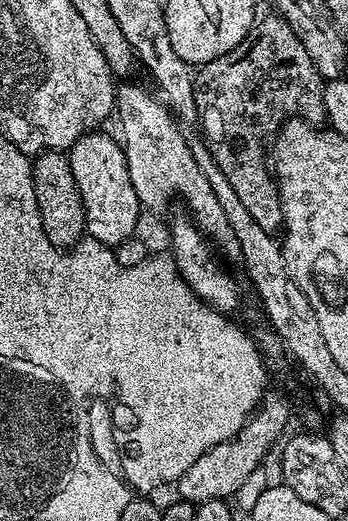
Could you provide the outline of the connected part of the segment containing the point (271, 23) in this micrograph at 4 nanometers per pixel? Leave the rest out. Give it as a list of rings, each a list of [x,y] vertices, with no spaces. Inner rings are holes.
[[[260,16],[247,32],[246,39],[237,43],[233,51],[225,51],[225,55],[217,55],[217,59],[194,70],[193,99],[197,103],[198,128],[203,128],[202,140],[217,167],[221,167],[221,175],[229,179],[237,199],[241,199],[241,203],[249,210],[250,217],[267,233],[275,235],[282,230],[283,212],[279,184],[269,164],[269,142],[283,126],[283,122],[290,118],[300,116],[310,125],[319,127],[326,122],[327,116],[323,98],[325,79],[317,67],[313,67],[313,59],[309,59],[293,27],[289,27],[283,17],[270,16]]]

